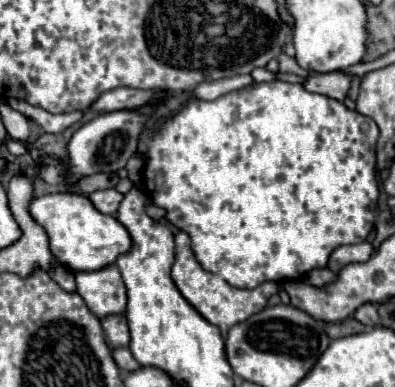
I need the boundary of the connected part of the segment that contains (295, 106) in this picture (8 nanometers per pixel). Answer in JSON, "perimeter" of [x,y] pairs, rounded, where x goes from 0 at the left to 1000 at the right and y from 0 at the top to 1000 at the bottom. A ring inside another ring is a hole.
{"perimeter":[[[691,207],[681,217],[635,217],[615,233],[580,238],[570,248],[554,248],[539,264],[484,253],[438,305],[408,320],[397,341],[362,336],[347,372],[347,398],[362,408],[362,470],[367,491],[382,512],[382,522],[418,543],[418,563],[448,584],[453,594],[473,599],[484,615],[484,646],[504,682],[524,703],[544,703],[595,744],[651,744],[666,729],[716,729],[716,724],[762,724],[777,713],[777,703],[797,693],[823,693],[838,651],[873,630],[904,630],[929,615],[929,605],[944,589],[954,512],[959,512],[959,481],[949,460],[949,372],[959,357],[954,320],[909,295],[904,284],[884,284],[868,264],[777,238],[767,217],[732,217],[716,207]]]}

